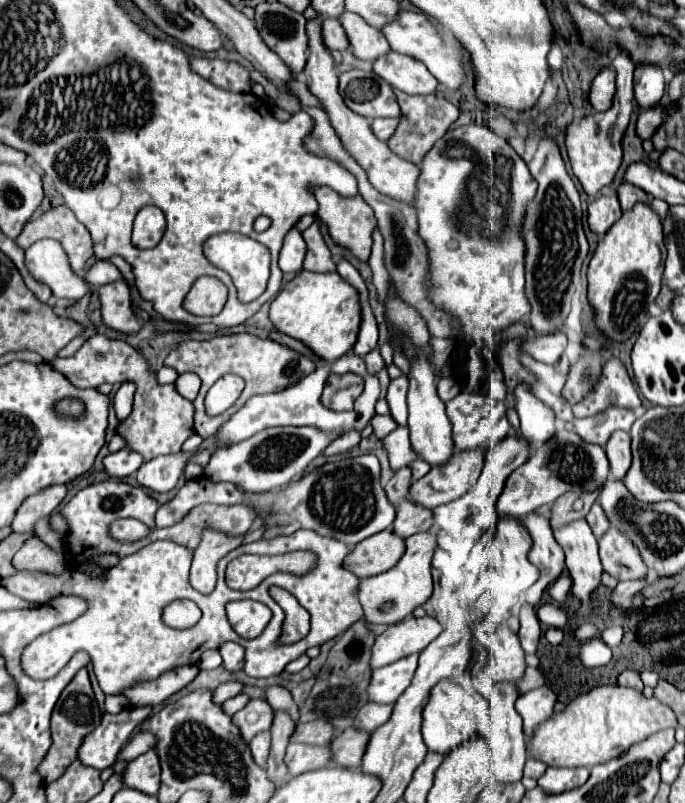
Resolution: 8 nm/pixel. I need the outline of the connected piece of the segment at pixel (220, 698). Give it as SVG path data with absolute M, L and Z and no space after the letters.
M227 681L227 683L221 683L221 685L213 691L213 699L215 699L217 703L225 703L227 699L235 697L237 693L241 693L243 687L245 687L245 685L239 683L239 681Z

